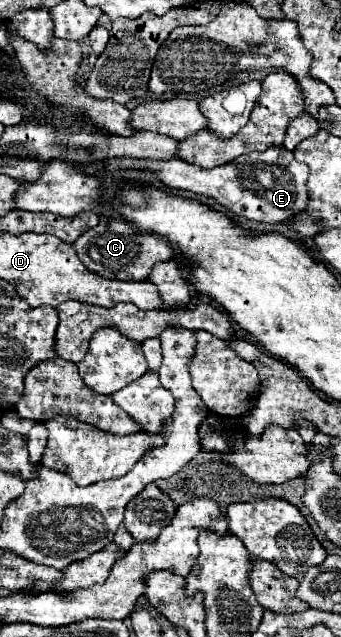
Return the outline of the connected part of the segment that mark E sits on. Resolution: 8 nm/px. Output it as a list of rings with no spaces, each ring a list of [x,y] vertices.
[[[271,146],[263,152],[249,152],[233,162],[217,166],[213,170],[189,164],[185,160],[175,162],[149,162],[149,160],[131,160],[131,158],[115,158],[107,162],[107,174],[115,174],[117,170],[127,168],[147,168],[159,174],[159,180],[169,188],[189,190],[201,196],[215,198],[225,208],[233,210],[239,216],[249,220],[257,220],[263,224],[289,224],[295,216],[307,210],[309,194],[307,194],[307,178],[309,168],[293,158],[289,150],[283,146]]]

